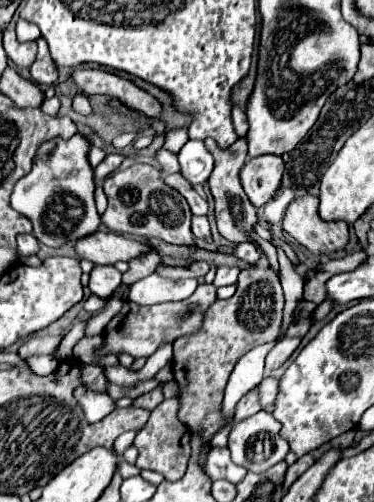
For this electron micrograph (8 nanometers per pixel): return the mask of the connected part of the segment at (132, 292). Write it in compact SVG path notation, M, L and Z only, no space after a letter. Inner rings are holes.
M155 274L135 282L129 286L129 300L143 302L143 304L157 304L157 302L167 302L167 300L181 300L187 298L195 288L197 280L177 280L177 282L165 282L163 278L157 278Z

